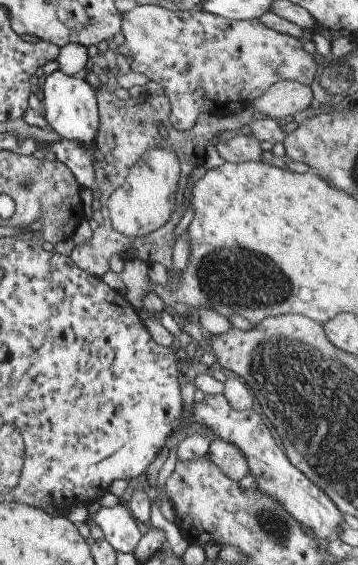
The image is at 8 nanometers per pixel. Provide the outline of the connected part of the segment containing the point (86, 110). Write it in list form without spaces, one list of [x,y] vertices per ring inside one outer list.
[[[61,72],[50,73],[42,83],[42,101],[40,112],[46,120],[47,129],[58,134],[62,140],[73,140],[90,144],[95,140],[99,117],[95,91],[84,81],[82,75],[66,76]]]

